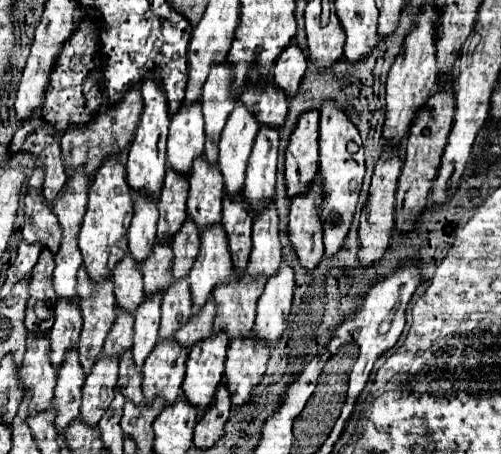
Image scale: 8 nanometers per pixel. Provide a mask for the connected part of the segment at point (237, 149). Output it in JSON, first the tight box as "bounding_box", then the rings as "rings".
{"bounding_box":[218,102,258,194],"rings":[[[238,102],[236,108],[230,112],[228,122],[220,136],[218,166],[222,170],[228,194],[236,194],[244,186],[246,162],[256,134],[258,134],[258,120],[242,102]]]}

